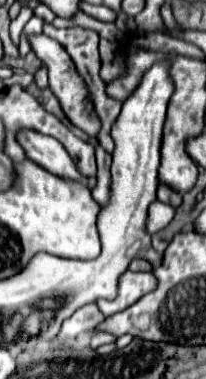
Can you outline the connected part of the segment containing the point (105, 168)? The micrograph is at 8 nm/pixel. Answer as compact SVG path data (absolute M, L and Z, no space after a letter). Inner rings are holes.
M96 145L94 149L96 149L96 161L98 161L98 185L92 191L92 197L100 205L104 205L110 197L110 153L106 153L100 145Z

